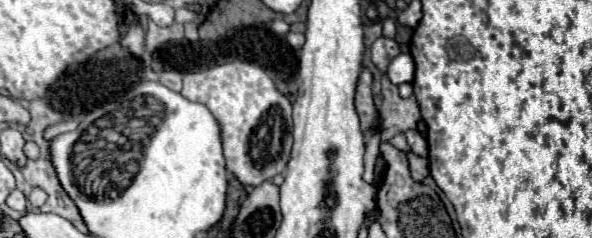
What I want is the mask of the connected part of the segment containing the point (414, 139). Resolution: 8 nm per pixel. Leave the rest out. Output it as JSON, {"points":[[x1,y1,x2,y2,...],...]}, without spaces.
{"points":[[408,131,406,137,408,137,410,149,412,149,416,155,420,155,420,157,426,157,426,155,428,155,428,145,426,145,426,141,424,141,424,137,422,137,420,133]]}

